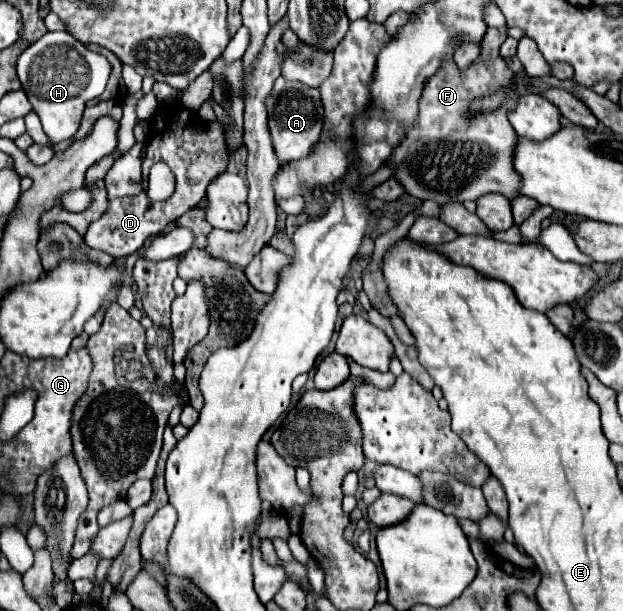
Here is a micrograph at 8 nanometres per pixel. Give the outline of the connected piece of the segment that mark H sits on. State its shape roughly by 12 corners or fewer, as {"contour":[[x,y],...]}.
{"contour":[[46,32],[16,70],[50,146],[76,134],[110,62]]}

